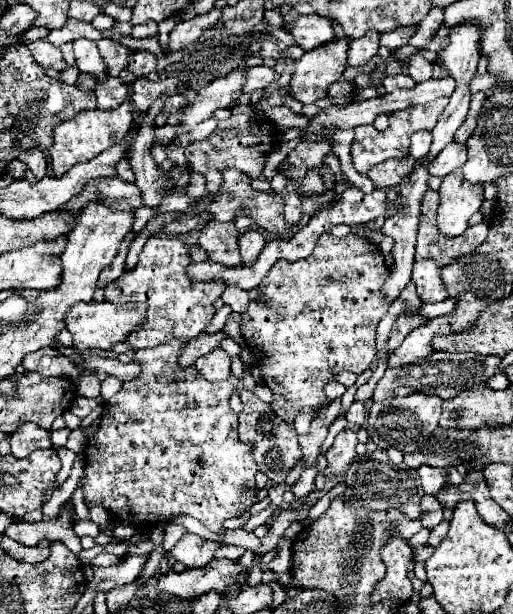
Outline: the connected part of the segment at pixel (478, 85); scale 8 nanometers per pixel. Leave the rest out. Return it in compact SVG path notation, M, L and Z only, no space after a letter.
M487 71L485 75L473 75L473 81L471 81L471 85L469 85L469 89L471 89L471 93L477 93L477 91L489 91L491 87L495 85L495 77Z

